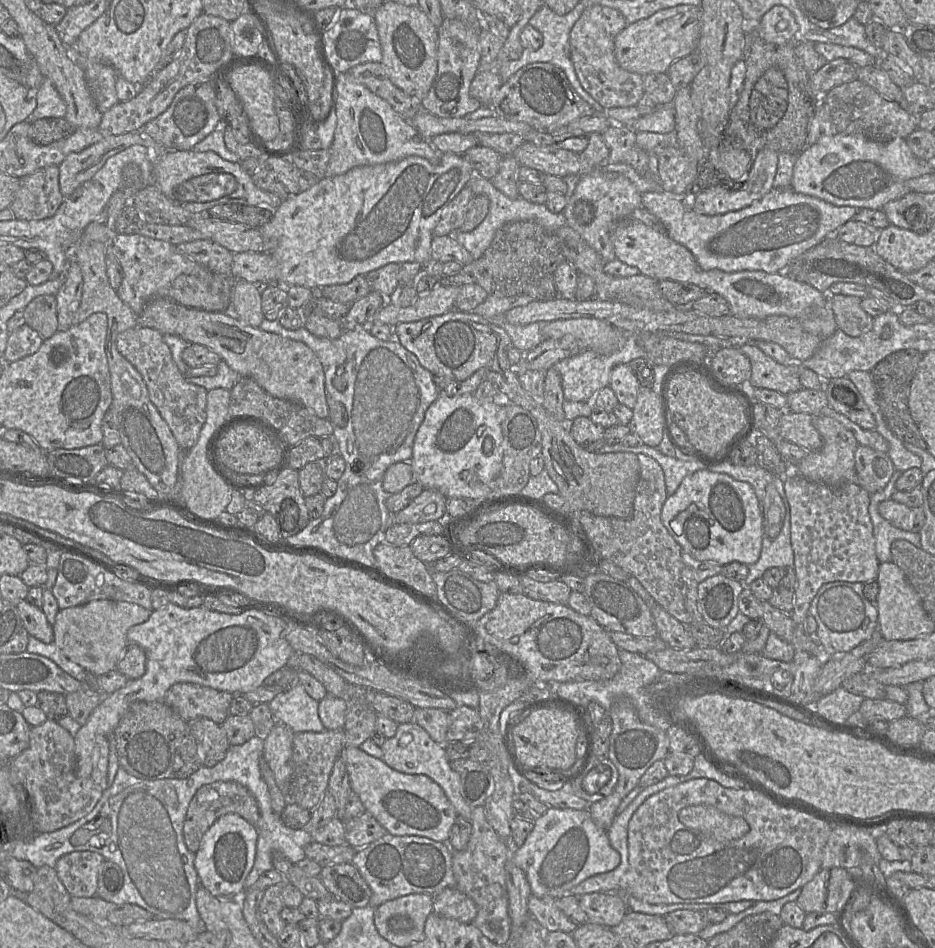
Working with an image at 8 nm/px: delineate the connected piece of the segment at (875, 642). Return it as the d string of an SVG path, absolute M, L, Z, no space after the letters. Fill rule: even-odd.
M878 628L867 641L855 647L851 651L832 656L823 665L814 684L814 692L816 693L817 702L823 696L830 694L839 687L843 687L848 692L860 695L865 699L890 700L905 705L908 700L908 694L903 687L879 683L862 672L867 668L868 656L877 648L883 639L884 638Z

